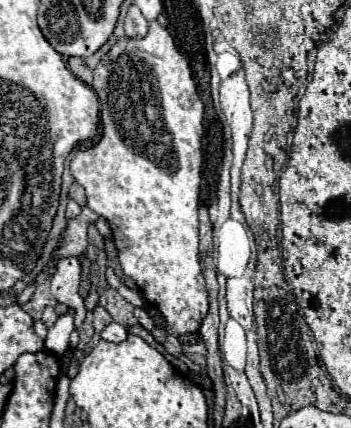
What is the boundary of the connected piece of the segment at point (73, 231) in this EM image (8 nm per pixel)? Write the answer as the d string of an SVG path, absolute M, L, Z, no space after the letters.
M89 207L81 209L81 215L67 221L67 229L63 231L63 247L55 251L57 257L71 257L81 255L87 249L87 227L91 221L97 221L99 215L93 213Z

